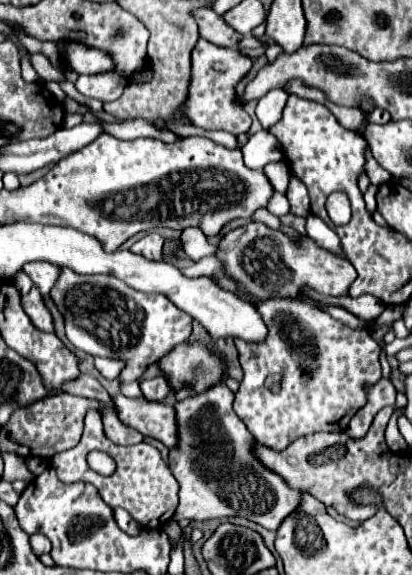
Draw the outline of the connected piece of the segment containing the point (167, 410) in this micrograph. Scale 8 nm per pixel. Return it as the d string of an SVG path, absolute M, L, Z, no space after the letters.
M112 398L118 418L144 436L160 440L164 446L176 446L176 412L170 404L148 402L144 398Z

